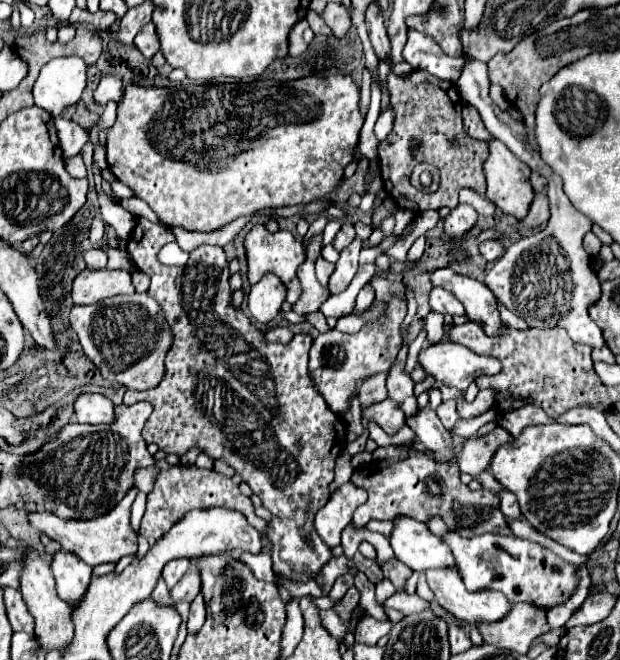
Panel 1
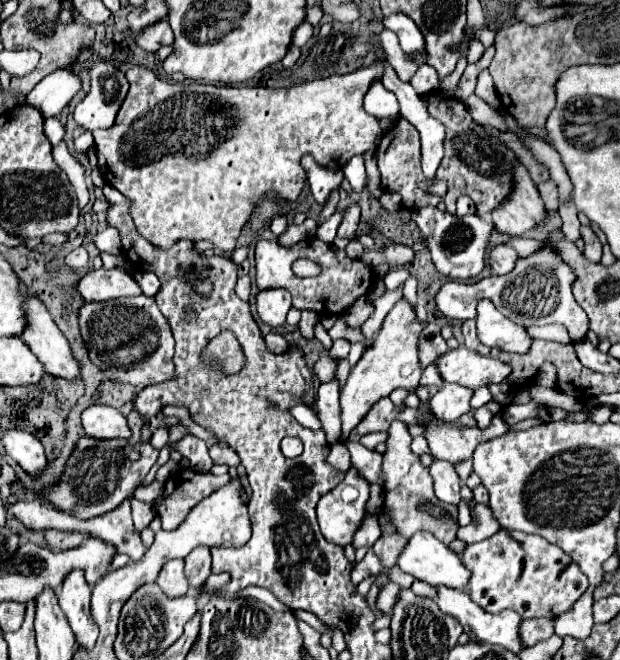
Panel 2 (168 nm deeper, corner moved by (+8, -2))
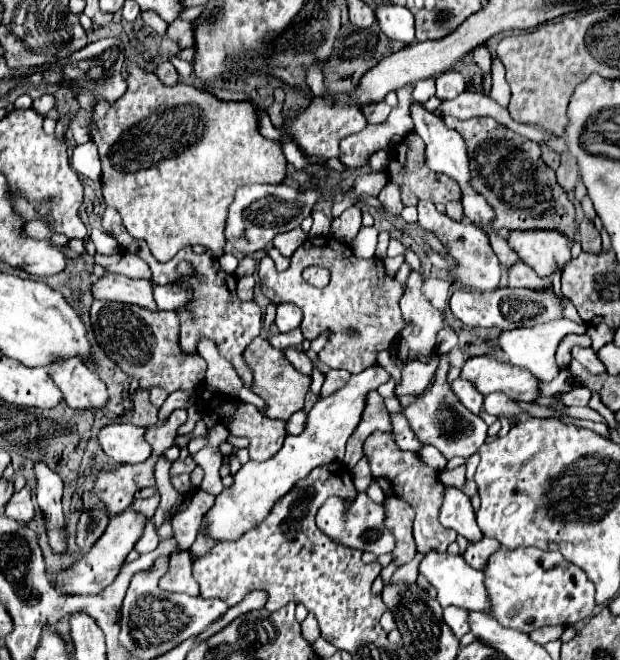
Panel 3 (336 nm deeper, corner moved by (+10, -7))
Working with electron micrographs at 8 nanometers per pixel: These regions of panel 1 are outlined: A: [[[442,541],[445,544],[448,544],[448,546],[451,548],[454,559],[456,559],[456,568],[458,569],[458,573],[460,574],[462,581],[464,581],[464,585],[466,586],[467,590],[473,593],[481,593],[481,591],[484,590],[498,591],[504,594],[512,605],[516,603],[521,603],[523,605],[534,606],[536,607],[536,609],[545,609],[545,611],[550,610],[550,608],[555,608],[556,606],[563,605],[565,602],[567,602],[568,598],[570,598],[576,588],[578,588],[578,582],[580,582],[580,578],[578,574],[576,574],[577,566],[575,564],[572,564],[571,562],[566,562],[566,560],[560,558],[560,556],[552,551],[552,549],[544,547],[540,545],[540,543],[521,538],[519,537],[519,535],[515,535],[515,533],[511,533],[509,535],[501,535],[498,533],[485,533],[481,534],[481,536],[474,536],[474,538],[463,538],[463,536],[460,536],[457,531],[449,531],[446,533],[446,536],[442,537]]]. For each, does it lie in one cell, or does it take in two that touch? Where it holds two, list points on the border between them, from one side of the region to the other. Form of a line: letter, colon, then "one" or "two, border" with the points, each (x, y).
A: one

